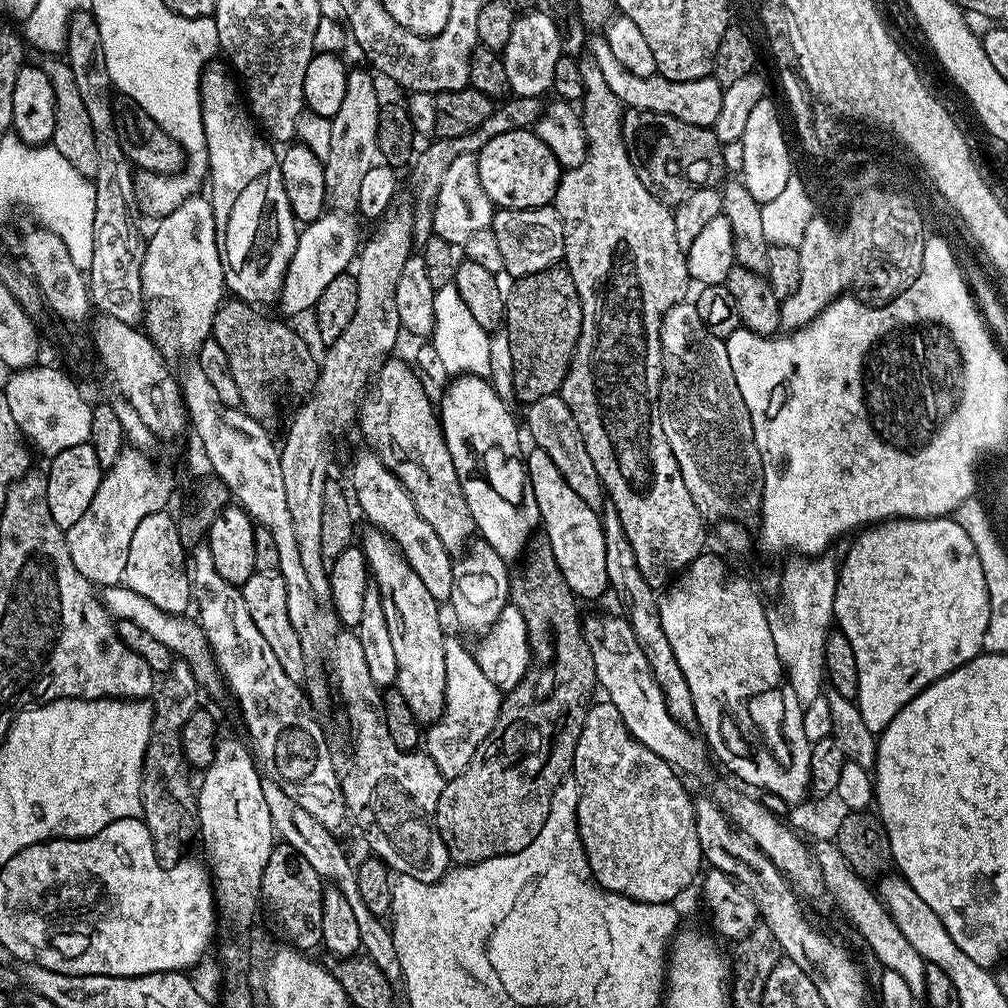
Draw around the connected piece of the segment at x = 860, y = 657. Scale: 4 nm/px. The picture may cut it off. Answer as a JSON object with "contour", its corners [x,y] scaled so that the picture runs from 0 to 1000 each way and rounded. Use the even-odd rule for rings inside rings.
{"contour":[[[932,512],[922,516],[879,516],[864,521],[848,533],[845,545],[838,550],[832,561],[833,572],[830,577],[830,591],[827,593],[828,618],[831,625],[847,641],[847,653],[851,657],[851,688],[849,694],[853,699],[855,713],[867,727],[874,727],[887,716],[887,712],[903,697],[919,681],[923,681],[931,673],[945,667],[950,661],[962,657],[973,650],[976,642],[978,621],[982,617],[982,593],[978,585],[978,569],[974,569],[974,558],[970,558],[970,546],[966,546],[966,538],[962,538],[962,530],[950,522],[947,514]]]}

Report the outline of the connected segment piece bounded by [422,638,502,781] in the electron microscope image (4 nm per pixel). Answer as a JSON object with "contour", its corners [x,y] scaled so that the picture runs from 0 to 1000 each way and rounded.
{"contour":[[[441,634],[440,645],[442,647],[440,707],[424,723],[419,738],[441,775],[446,775],[464,762],[466,752],[470,752],[474,740],[492,718],[498,697],[498,687],[490,681],[490,677],[482,673],[482,669],[478,669],[478,661],[474,661],[471,650],[465,644],[464,647],[460,644],[458,636]]]}

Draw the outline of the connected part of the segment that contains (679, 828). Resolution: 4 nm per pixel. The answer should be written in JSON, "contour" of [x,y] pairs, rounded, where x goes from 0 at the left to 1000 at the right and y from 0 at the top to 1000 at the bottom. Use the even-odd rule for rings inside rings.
{"contour":[[[602,696],[588,697],[581,708],[581,716],[577,720],[577,728],[573,732],[573,740],[569,744],[569,756],[567,757],[566,769],[569,771],[572,782],[575,783],[573,792],[573,804],[571,805],[571,818],[575,824],[575,834],[583,848],[583,857],[587,860],[589,872],[601,885],[612,885],[614,889],[624,889],[626,893],[641,895],[642,897],[662,897],[670,894],[670,889],[675,889],[687,876],[691,876],[696,865],[696,850],[692,835],[692,822],[689,819],[688,790],[679,783],[679,778],[674,774],[672,763],[662,758],[649,744],[637,740],[624,728],[617,716],[617,708],[609,699]]]}

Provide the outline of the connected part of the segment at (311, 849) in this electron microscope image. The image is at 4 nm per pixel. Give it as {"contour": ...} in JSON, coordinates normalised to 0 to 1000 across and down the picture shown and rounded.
{"contour":[[[260,773],[260,788],[264,788],[264,800],[268,800],[270,820],[274,822],[275,830],[292,843],[296,843],[296,847],[300,847],[300,851],[304,851],[304,855],[308,855],[308,859],[315,863],[318,873],[331,875],[332,880],[336,881],[337,886],[343,891],[343,895],[347,895],[347,903],[351,903],[351,912],[355,915],[355,927],[360,947],[373,955],[375,962],[383,966],[383,970],[390,978],[400,977],[401,967],[397,957],[397,944],[393,940],[390,922],[386,918],[384,921],[381,918],[382,914],[371,908],[363,900],[363,895],[359,895],[359,887],[355,887],[353,862],[350,854],[345,854],[340,839],[333,834],[336,833],[334,826],[323,823],[323,819],[315,815],[315,812],[304,808],[304,804],[300,804],[300,800],[296,800],[296,796],[292,796],[292,792],[288,792],[288,788],[284,788],[284,784],[280,784],[280,780],[276,780],[274,774]]]}

